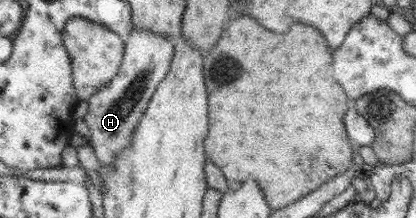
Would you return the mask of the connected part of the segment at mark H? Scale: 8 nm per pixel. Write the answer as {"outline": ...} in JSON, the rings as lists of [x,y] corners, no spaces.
{"outline":[[[135,28],[125,37],[124,56],[117,72],[107,85],[88,99],[84,120],[91,133],[89,145],[103,166],[114,166],[116,155],[130,146],[132,133],[142,118],[149,100],[161,80],[169,73],[174,54],[174,41],[159,34]]]}

